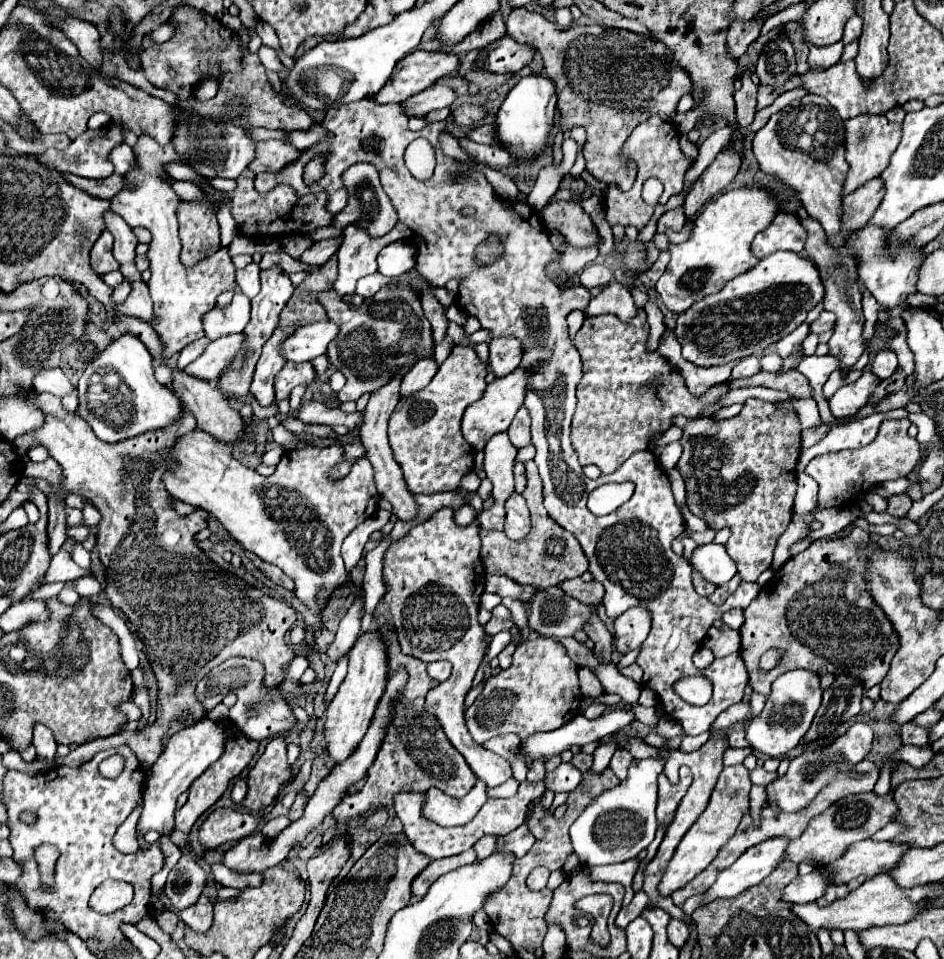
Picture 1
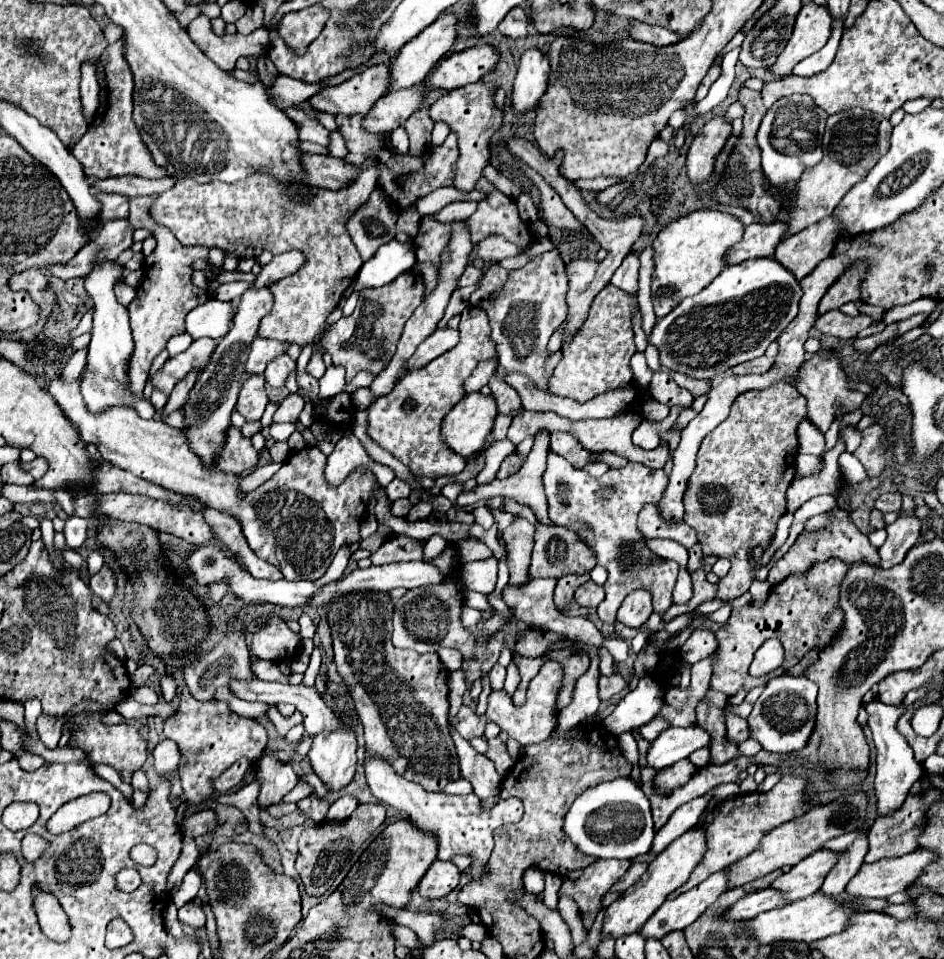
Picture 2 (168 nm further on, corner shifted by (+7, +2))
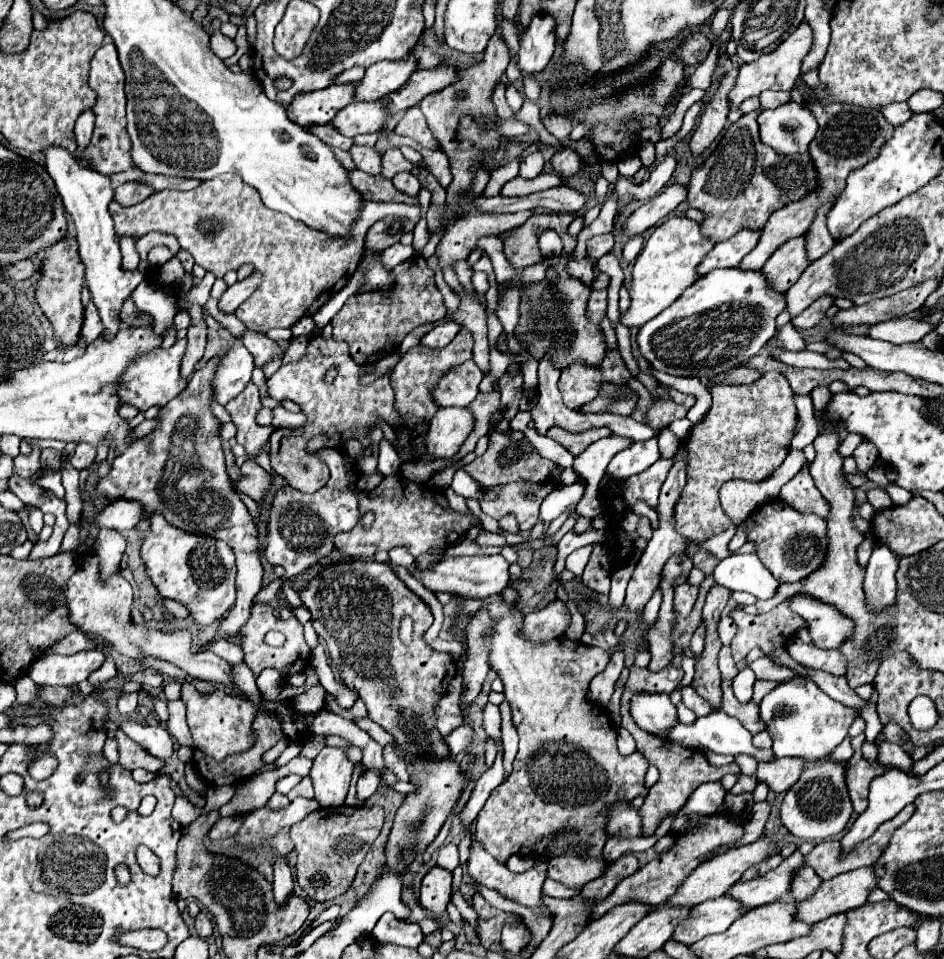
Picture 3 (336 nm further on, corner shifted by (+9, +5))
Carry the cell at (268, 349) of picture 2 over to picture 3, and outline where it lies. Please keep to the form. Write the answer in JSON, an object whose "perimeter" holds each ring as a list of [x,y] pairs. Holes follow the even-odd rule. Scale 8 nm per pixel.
{"perimeter":[[[236,340],[234,346],[228,348],[228,352],[222,356],[220,366],[216,370],[214,378],[216,402],[226,404],[228,400],[236,398],[250,382],[252,370],[254,370],[252,354],[246,350],[246,346],[240,340]]]}

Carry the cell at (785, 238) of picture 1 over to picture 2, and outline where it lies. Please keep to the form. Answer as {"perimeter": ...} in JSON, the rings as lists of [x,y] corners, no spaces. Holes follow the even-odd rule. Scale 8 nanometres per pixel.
{"perimeter":[[[776,221],[772,225],[760,225],[760,223],[752,223],[744,229],[742,241],[738,245],[732,245],[726,251],[726,263],[728,265],[736,265],[742,263],[746,259],[758,259],[758,257],[772,257],[774,249],[778,247],[778,243],[782,241],[784,233],[786,233],[784,223]]]}

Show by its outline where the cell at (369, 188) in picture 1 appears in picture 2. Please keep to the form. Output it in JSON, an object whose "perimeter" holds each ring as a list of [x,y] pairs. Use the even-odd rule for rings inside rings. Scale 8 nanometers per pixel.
{"perimeter":[[[376,189],[370,195],[370,201],[350,217],[346,227],[362,259],[368,261],[380,245],[396,237],[396,219],[398,209],[382,189]]]}

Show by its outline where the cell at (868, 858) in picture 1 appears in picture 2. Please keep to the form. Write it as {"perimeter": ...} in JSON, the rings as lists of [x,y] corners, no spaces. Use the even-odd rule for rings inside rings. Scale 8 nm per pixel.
{"perimeter":[[[820,849],[818,853],[812,853],[810,857],[796,863],[788,873],[780,875],[772,883],[772,887],[778,889],[780,893],[784,893],[784,897],[788,901],[804,899],[804,897],[820,891],[822,881],[826,877],[826,873],[834,867],[836,859],[838,859],[838,853]]]}

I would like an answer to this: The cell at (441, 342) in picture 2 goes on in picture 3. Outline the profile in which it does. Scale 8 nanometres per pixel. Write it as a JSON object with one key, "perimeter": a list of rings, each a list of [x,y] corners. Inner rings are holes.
{"perimeter":[[[456,322],[438,324],[438,326],[434,326],[428,334],[422,336],[420,344],[428,346],[428,348],[442,348],[442,346],[448,346],[448,344],[454,340],[454,336],[458,334],[458,330],[460,330],[460,326],[458,326]]]}

